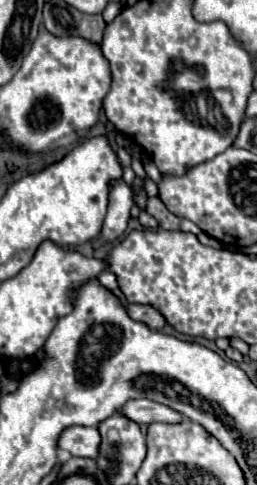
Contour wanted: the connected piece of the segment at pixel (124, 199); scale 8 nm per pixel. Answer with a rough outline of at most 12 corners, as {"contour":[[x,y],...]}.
{"contour":[[110,181],[102,239],[120,237],[130,219],[132,191],[124,181]]}

